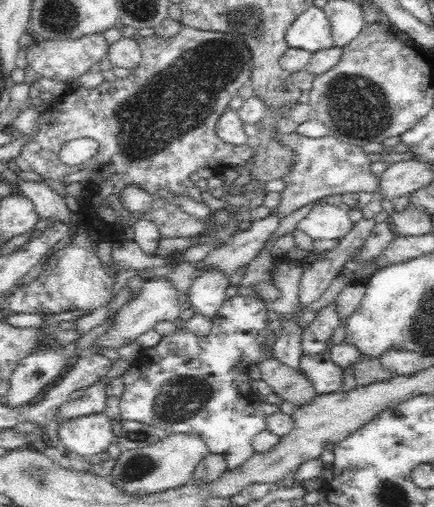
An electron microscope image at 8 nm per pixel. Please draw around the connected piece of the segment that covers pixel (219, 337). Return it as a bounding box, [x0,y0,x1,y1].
[119,294,272,469]

